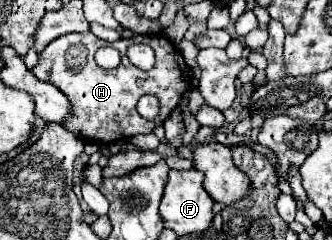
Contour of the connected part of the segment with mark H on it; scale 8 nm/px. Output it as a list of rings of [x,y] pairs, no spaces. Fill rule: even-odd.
[[[92,32],[66,34],[60,36],[58,40],[52,40],[38,54],[38,64],[32,68],[32,72],[40,80],[52,82],[70,100],[74,116],[66,120],[64,128],[76,136],[82,136],[86,140],[98,140],[104,144],[118,142],[122,138],[130,138],[136,134],[150,134],[156,126],[160,126],[170,116],[170,112],[182,100],[186,88],[192,84],[192,70],[186,66],[182,54],[164,34],[160,34],[160,38],[154,34],[122,38],[112,44],[96,38]],[[138,42],[152,46],[152,50],[156,52],[156,64],[148,72],[136,68],[126,56],[126,48]],[[100,46],[112,46],[120,52],[120,64],[114,70],[104,70],[94,62],[94,52]],[[144,94],[152,94],[160,100],[160,112],[154,120],[146,120],[136,112],[136,102]]]

